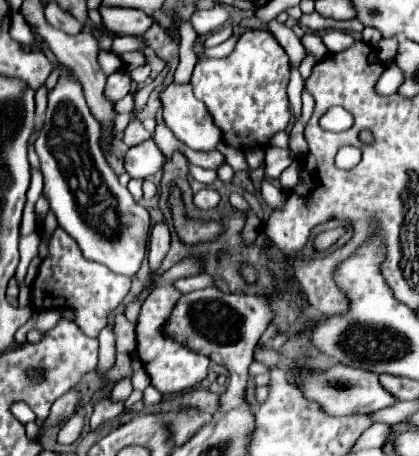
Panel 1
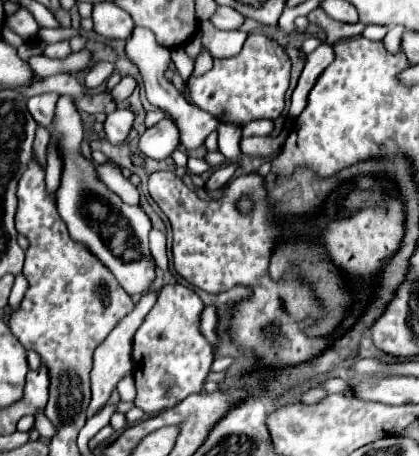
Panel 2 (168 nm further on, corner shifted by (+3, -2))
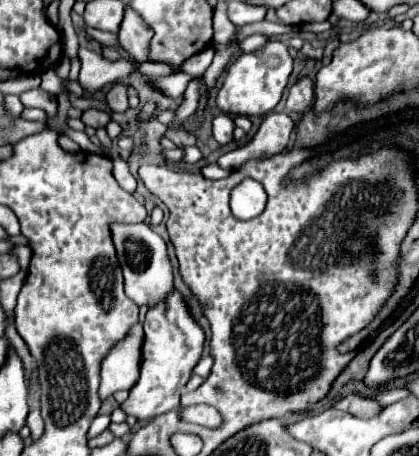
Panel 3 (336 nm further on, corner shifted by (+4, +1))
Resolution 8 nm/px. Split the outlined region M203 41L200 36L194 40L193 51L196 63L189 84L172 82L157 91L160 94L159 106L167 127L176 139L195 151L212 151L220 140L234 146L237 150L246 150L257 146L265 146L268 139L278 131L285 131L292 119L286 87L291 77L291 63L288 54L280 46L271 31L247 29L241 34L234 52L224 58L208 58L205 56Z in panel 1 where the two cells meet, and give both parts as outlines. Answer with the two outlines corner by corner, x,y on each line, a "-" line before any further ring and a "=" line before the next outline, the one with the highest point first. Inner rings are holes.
247,29
241,34
234,52
224,58
208,58
205,56
203,41
200,36
194,40
193,51
196,63
189,85
192,85
194,96
206,104
209,113
223,133
225,143
237,150
246,150
257,146
265,146
268,139
278,131
285,131
292,119
286,87
291,77
291,63
288,54
280,46
271,31
=
172,82
163,86
161,90
157,91
157,94
160,94
160,101
162,101
159,103
162,108
162,117
176,139
195,151
216,149
218,142
223,140
223,133
217,127
212,114
206,108
206,104
194,96
192,85

